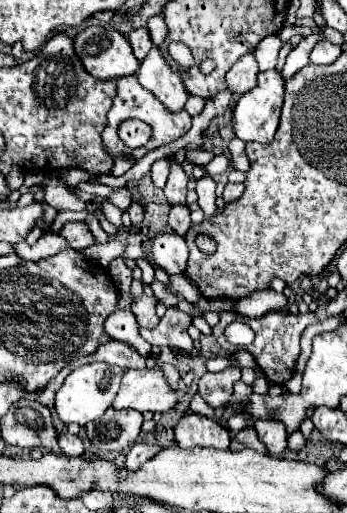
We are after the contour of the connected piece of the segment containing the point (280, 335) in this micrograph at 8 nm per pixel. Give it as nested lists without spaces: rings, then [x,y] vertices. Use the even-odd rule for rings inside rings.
[[[318,306],[318,312],[314,310],[314,312],[306,314],[306,316],[296,316],[296,318],[294,318],[294,314],[264,314],[262,318],[254,318],[254,320],[242,318],[242,316],[238,316],[236,312],[220,312],[220,322],[212,328],[212,334],[216,336],[218,344],[220,344],[224,350],[228,350],[228,342],[224,340],[224,328],[226,328],[230,322],[234,322],[234,320],[246,322],[246,324],[256,332],[256,342],[250,344],[248,352],[254,356],[256,364],[262,368],[266,380],[268,380],[270,384],[282,386],[282,384],[288,382],[288,380],[292,378],[292,374],[294,374],[294,362],[296,362],[296,358],[298,358],[298,354],[300,354],[300,336],[302,336],[302,332],[304,332],[304,328],[306,328],[308,324],[312,324],[312,322],[318,322],[320,316],[324,314],[324,310],[326,310],[326,308]]]

